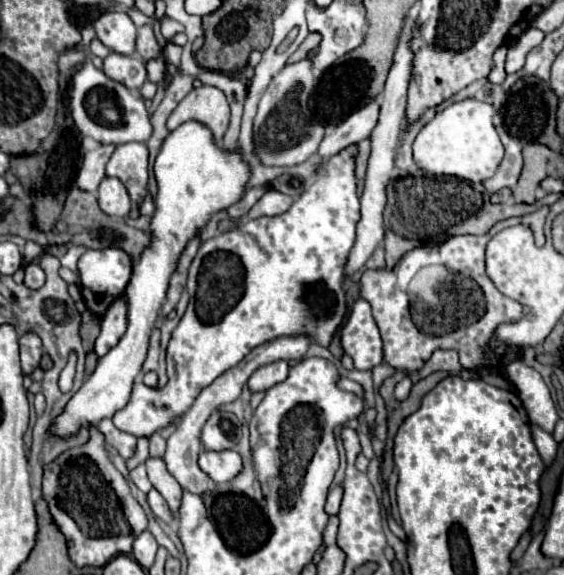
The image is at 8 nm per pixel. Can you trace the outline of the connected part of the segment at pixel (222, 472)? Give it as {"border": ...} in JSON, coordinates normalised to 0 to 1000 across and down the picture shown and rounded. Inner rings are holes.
{"border":[[[360,783],[353,793],[353,810],[385,842],[410,838],[431,817],[427,793],[417,783],[399,783],[399,786],[363,786]]]}

